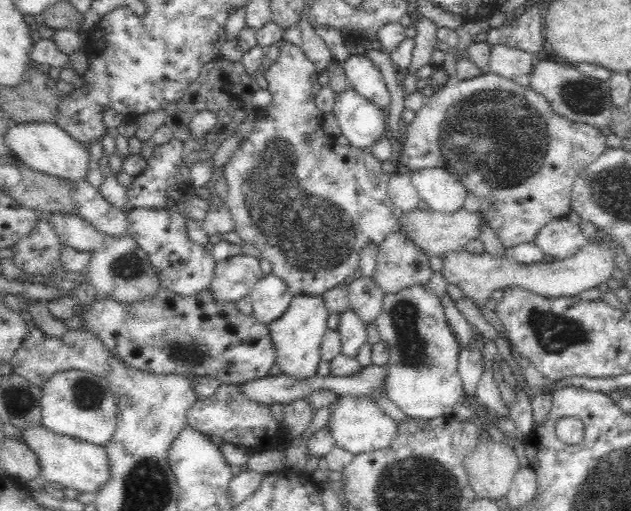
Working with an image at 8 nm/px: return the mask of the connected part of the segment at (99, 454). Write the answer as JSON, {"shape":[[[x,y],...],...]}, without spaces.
{"shape":[[[41,424],[23,430],[22,438],[23,442],[27,443],[39,457],[42,473],[38,480],[26,483],[27,489],[41,489],[45,483],[56,482],[68,489],[79,490],[80,493],[97,494],[101,487],[105,487],[111,481],[109,457],[104,446],[53,434]]]}

